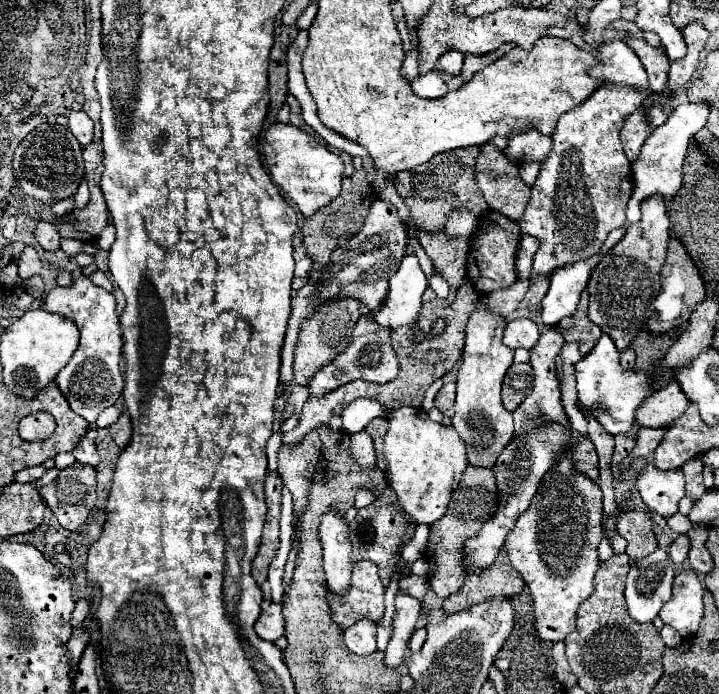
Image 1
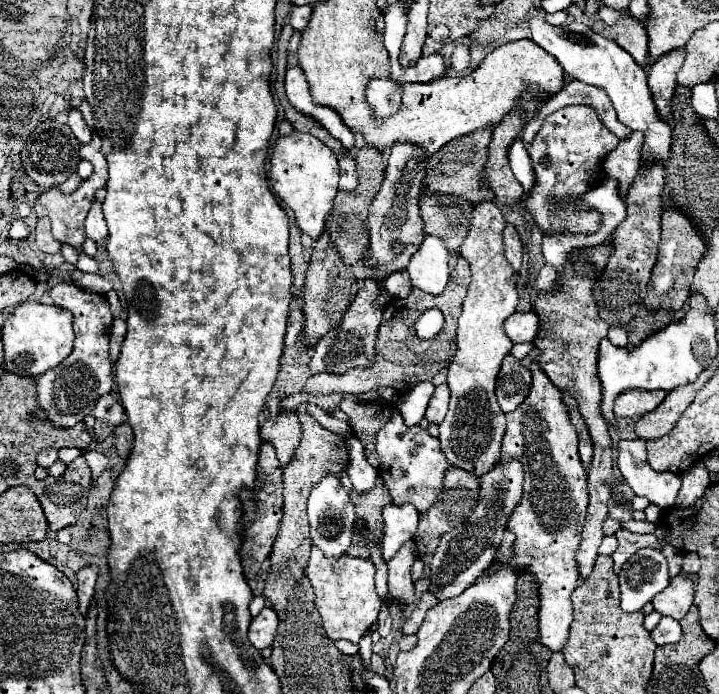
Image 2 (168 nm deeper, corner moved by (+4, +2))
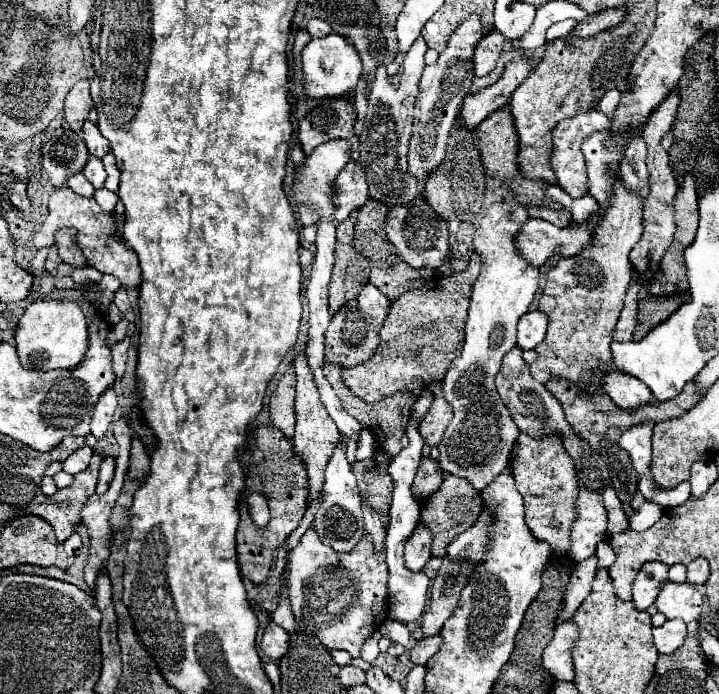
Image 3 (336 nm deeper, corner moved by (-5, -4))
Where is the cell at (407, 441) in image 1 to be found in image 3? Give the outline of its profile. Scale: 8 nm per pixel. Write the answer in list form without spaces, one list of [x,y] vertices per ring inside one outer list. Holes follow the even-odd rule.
[[[422,457],[418,471],[416,471],[414,485],[412,485],[414,499],[418,501],[430,499],[430,495],[440,489],[442,481],[444,481],[444,471],[440,467],[440,461],[432,457]]]

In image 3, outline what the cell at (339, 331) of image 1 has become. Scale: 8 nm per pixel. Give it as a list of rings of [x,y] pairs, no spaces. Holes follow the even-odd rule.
[[[348,217],[338,225],[338,241],[334,251],[334,269],[328,287],[328,305],[330,315],[336,315],[350,299],[358,297],[362,287],[368,283],[370,265],[368,261],[356,251],[352,243],[354,233],[354,217]]]

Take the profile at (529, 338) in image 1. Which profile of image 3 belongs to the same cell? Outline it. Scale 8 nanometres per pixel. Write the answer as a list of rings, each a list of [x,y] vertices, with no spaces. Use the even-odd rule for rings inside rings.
[[[528,311],[518,321],[518,347],[520,349],[536,349],[544,341],[548,327],[546,313]]]

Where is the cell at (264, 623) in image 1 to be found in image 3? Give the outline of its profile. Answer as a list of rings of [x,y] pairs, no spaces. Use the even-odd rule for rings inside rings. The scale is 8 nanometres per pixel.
[[[270,621],[266,625],[266,629],[264,629],[260,649],[270,659],[280,659],[286,653],[286,649],[288,649],[288,633],[280,625],[276,625],[274,621]]]

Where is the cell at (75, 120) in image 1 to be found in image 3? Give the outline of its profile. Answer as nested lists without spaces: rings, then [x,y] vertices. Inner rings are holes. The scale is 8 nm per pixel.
[[[84,121],[82,139],[84,139],[90,155],[94,155],[94,157],[104,157],[104,153],[110,149],[108,139],[104,139],[102,133],[98,131],[98,127],[94,123],[90,123],[90,121]]]

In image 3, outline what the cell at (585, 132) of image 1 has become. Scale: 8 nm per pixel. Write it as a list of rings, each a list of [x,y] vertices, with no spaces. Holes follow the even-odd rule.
[[[584,111],[584,113],[578,113],[570,119],[564,119],[562,123],[558,123],[552,131],[552,157],[550,157],[550,163],[552,163],[552,169],[556,173],[556,179],[558,179],[558,185],[570,195],[570,197],[580,197],[580,195],[586,195],[588,193],[588,175],[586,175],[586,167],[584,167],[584,155],[580,151],[580,145],[582,141],[596,133],[596,131],[608,131],[610,129],[610,119],[598,111]]]

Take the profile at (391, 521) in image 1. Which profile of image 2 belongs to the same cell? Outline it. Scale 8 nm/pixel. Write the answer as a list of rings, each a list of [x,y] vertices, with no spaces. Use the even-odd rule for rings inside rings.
[[[379,477],[375,487],[359,493],[351,491],[351,499],[355,503],[355,525],[353,525],[353,541],[347,549],[347,555],[355,555],[355,547],[365,547],[367,543],[375,541],[379,543],[383,537],[383,517],[381,509],[391,503],[389,489],[383,485],[383,479]]]

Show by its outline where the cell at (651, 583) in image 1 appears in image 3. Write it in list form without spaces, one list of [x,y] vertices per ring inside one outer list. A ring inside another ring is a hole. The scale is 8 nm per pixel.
[[[648,561],[642,565],[632,583],[632,601],[638,611],[646,611],[656,601],[662,585],[668,581],[668,569],[670,567],[660,561]]]

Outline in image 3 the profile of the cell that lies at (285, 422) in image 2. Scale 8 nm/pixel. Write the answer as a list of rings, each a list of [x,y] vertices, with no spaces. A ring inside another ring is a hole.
[[[288,369],[270,397],[271,423],[284,433],[288,441],[292,441],[294,437],[294,423],[296,423],[294,389],[296,389],[296,377],[294,377],[294,371]]]

